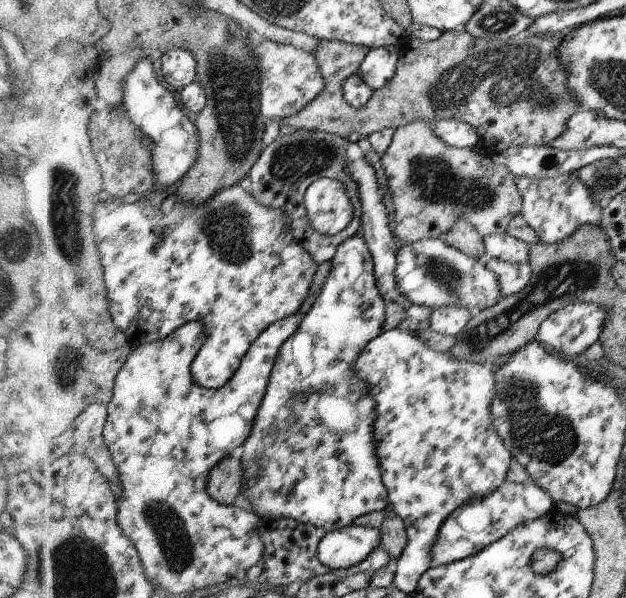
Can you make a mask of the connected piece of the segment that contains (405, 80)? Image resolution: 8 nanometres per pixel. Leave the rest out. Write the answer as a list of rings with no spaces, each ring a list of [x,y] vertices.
[[[464,28],[443,32],[433,41],[405,37],[396,44],[400,51],[396,74],[382,90],[373,91],[368,103],[357,109],[346,102],[342,86],[347,78],[357,74],[370,50],[363,45],[321,40],[314,56],[324,79],[324,90],[296,115],[282,120],[282,124],[294,130],[320,131],[348,137],[352,132],[366,136],[384,128],[405,127],[414,121],[456,119],[473,125],[491,154],[515,146],[549,145],[565,131],[568,120],[578,111],[577,97],[573,96],[573,89],[568,84],[569,72],[566,72],[557,56],[566,33],[562,31],[549,37],[520,33],[507,43],[494,45],[492,50],[489,41],[474,38]]]

